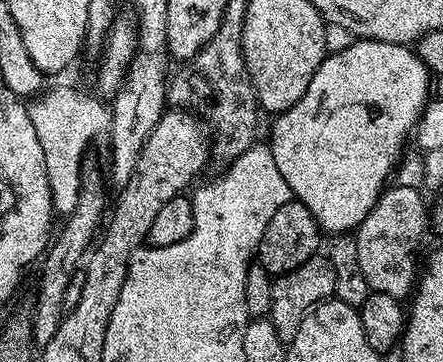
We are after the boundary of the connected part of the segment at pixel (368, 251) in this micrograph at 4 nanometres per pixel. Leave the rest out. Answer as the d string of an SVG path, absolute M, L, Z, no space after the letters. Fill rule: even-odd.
M390 185L355 231L359 265L374 294L405 300L414 293L419 278L417 245L425 234L425 226L427 230L427 210L425 214L421 193L416 186Z

